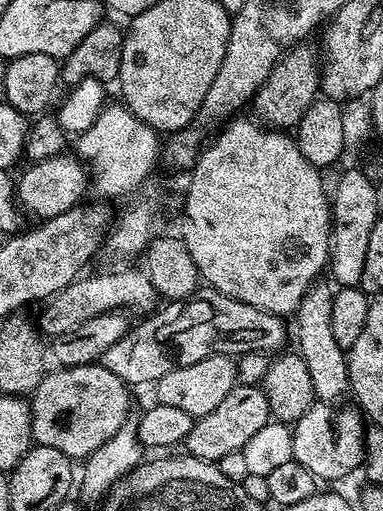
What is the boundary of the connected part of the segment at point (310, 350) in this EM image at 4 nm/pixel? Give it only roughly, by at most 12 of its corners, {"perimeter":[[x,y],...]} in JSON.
{"perimeter":[[316,282],[293,313],[297,354],[315,400],[339,402],[351,383],[333,339],[330,283]]}

